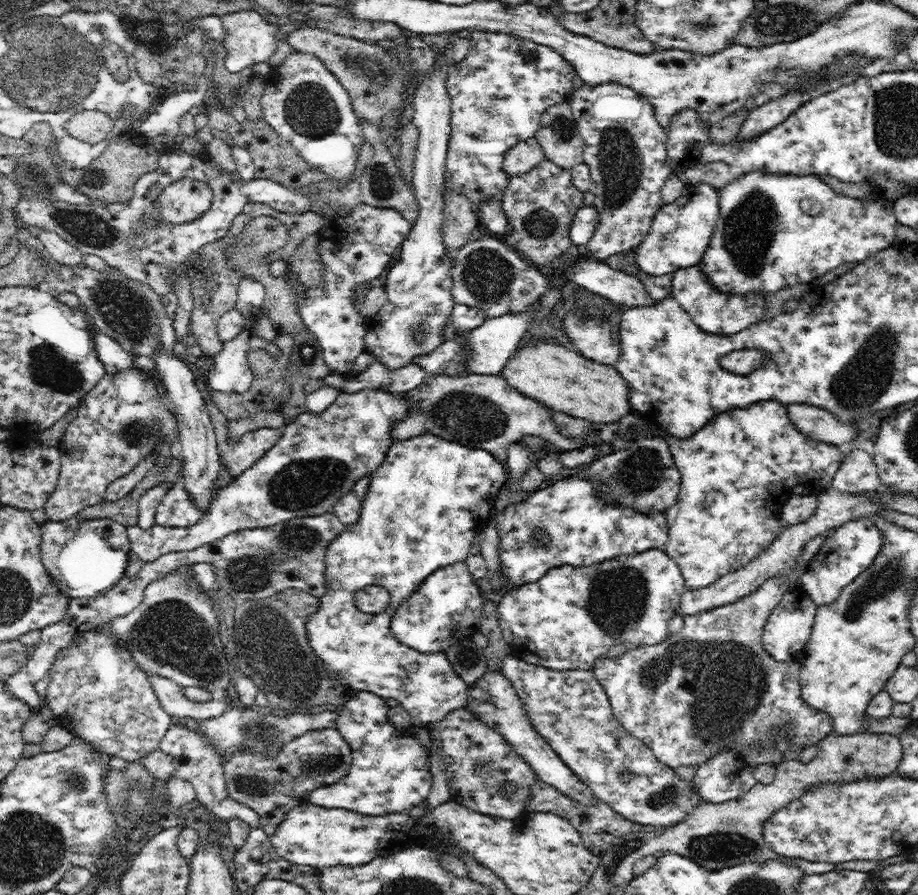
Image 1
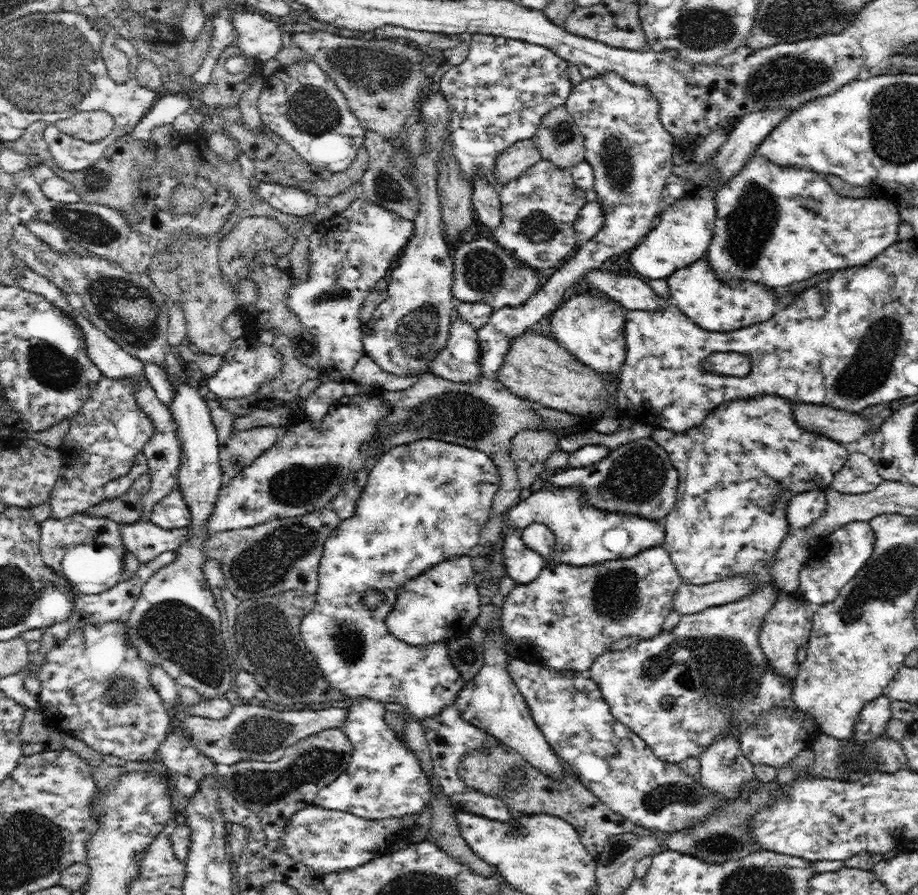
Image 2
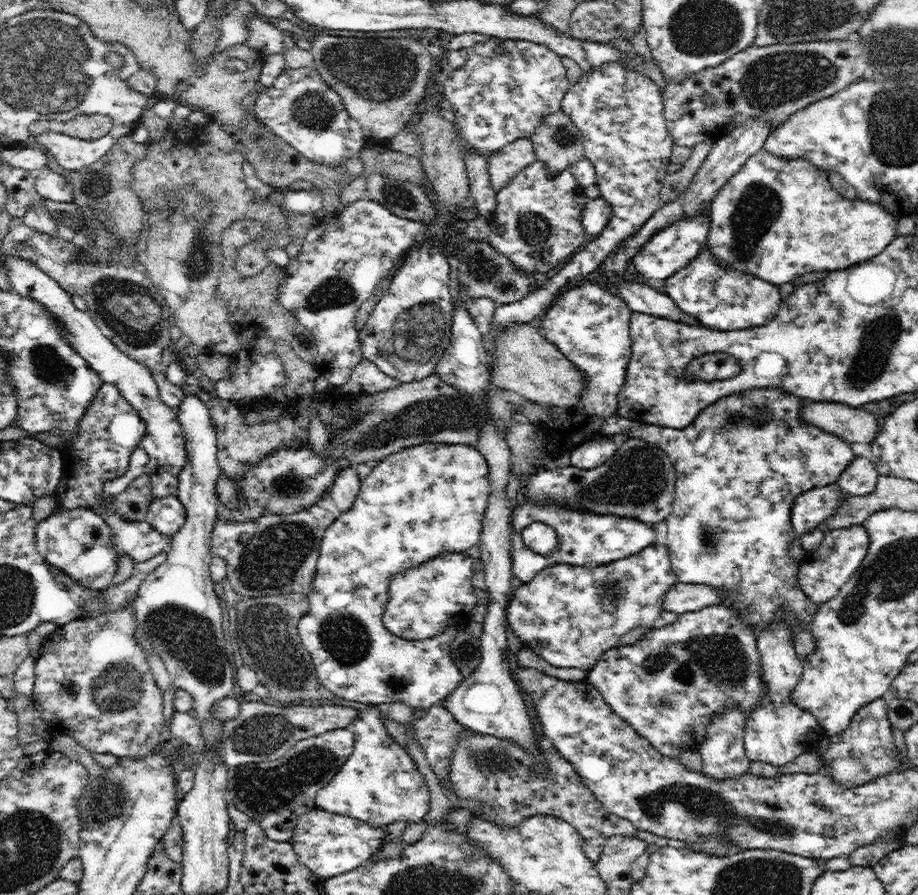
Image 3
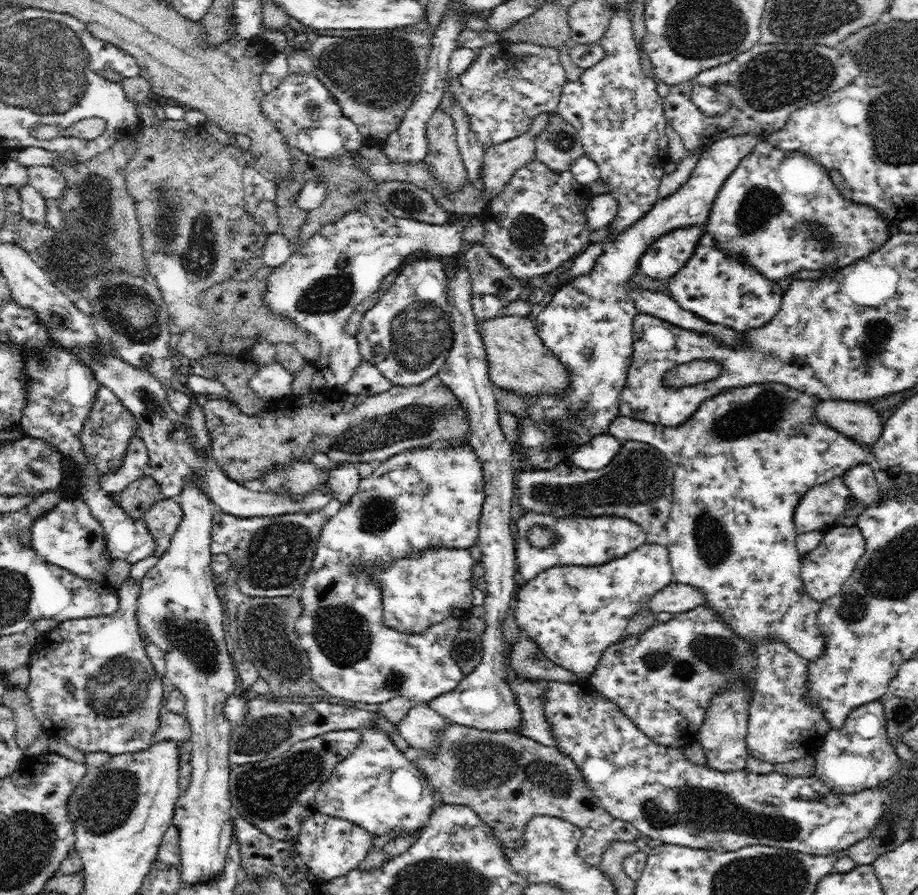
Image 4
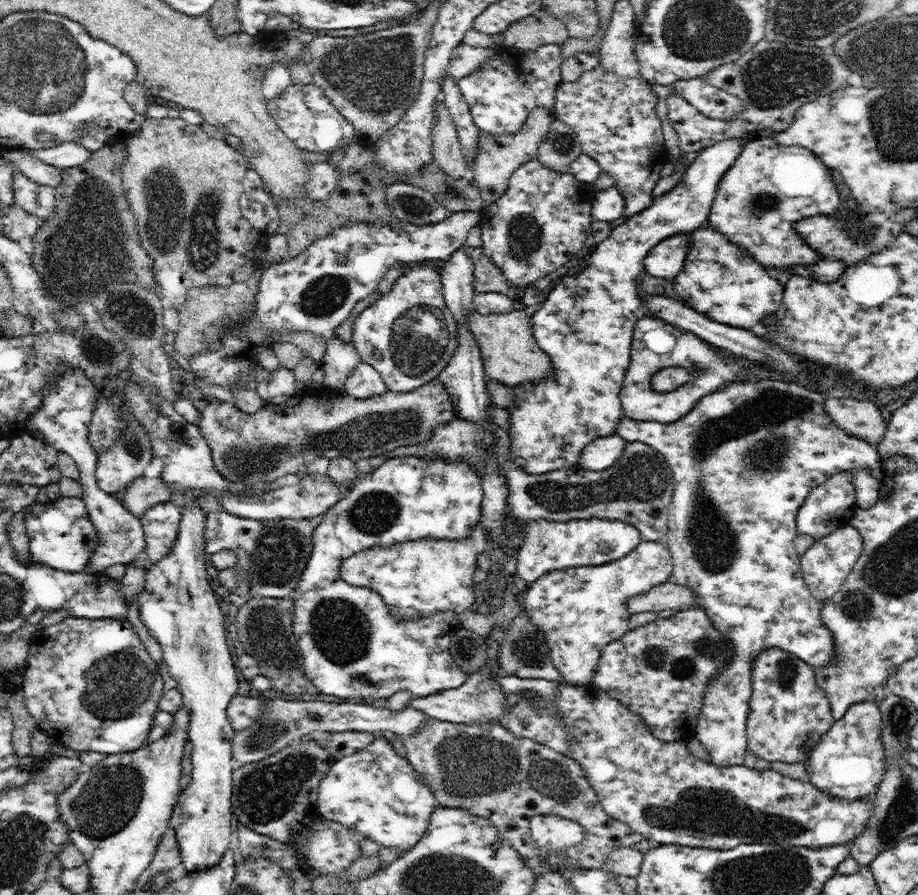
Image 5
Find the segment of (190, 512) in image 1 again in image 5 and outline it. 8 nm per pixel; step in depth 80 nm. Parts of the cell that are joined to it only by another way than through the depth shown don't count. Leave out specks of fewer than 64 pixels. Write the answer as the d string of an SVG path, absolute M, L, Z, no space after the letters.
M170 500L155 504L140 517L144 539L146 539L146 550L143 551L143 556L150 561L148 569L172 550L181 516L181 508Z

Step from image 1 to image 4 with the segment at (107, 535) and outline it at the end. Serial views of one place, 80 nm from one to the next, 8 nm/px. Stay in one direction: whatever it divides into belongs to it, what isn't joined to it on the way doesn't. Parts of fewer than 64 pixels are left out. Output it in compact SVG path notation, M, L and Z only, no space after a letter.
M64 496L30 526L32 549L52 567L62 567L76 576L100 583L107 581L111 561L102 525L92 516L83 498Z

